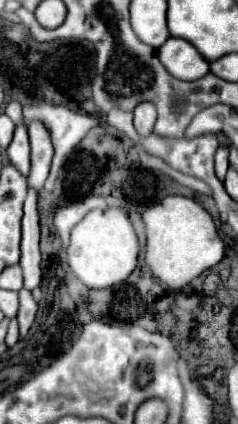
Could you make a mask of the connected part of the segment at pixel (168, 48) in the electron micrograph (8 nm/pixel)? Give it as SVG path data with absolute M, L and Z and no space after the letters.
M170 38L158 48L158 56L166 70L178 80L198 80L210 72L210 62L182 38Z

